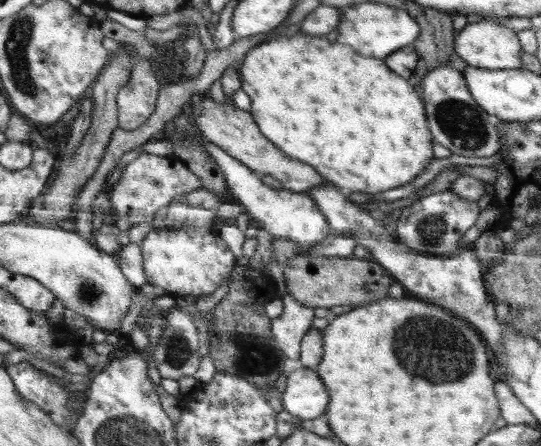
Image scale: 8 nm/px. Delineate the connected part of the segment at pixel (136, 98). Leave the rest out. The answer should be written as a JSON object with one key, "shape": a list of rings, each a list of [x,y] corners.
{"shape":[[[146,60],[131,70],[128,82],[118,91],[118,126],[126,132],[138,130],[154,112],[160,81]]]}

